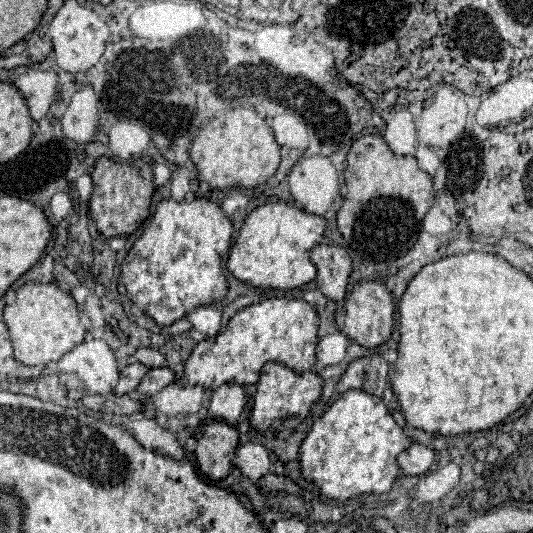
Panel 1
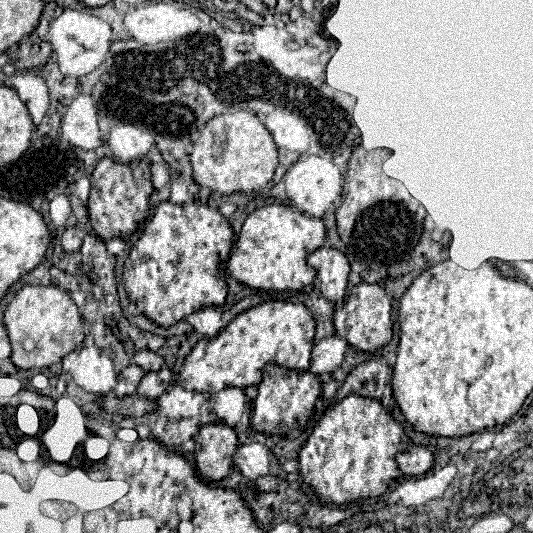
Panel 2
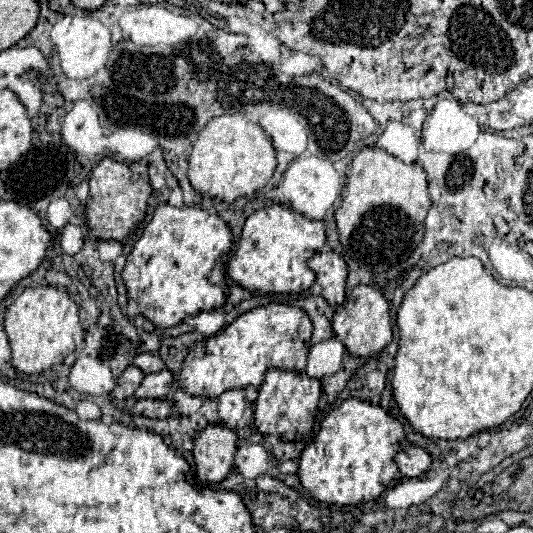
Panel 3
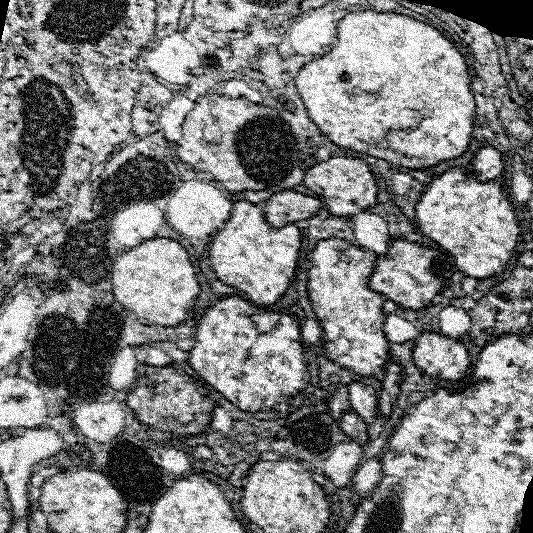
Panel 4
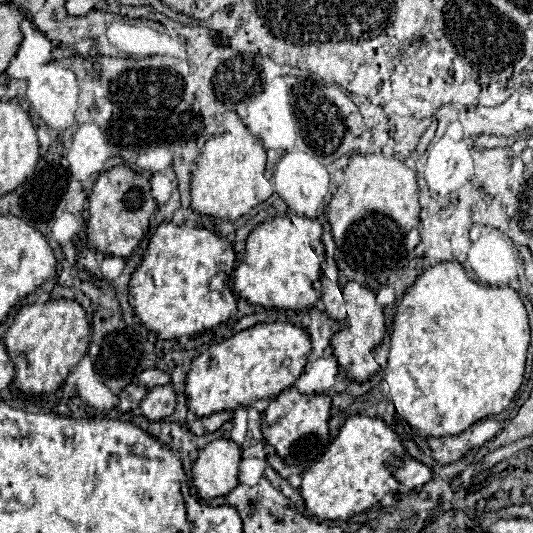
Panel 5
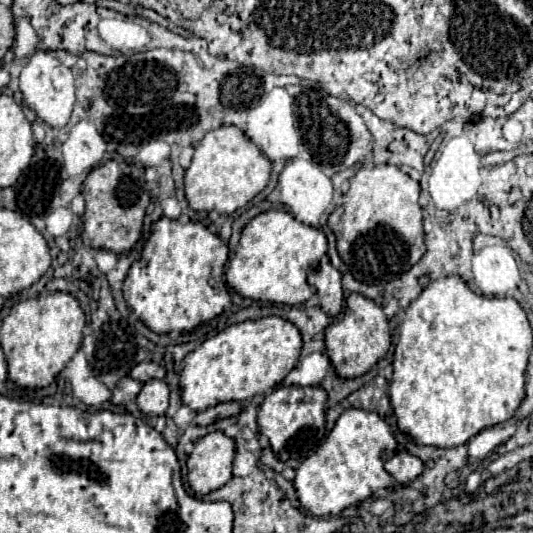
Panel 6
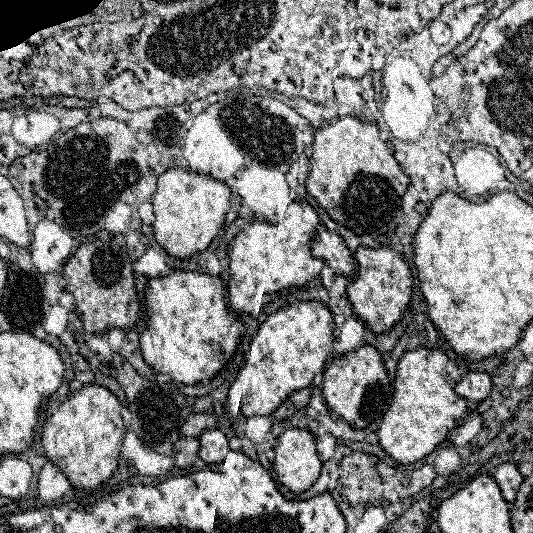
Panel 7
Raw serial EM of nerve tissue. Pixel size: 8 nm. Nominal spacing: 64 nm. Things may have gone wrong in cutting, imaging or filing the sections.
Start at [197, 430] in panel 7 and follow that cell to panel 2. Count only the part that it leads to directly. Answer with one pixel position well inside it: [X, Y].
[150, 361]

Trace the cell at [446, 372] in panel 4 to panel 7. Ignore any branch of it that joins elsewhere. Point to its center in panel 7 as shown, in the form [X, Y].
[297, 465]

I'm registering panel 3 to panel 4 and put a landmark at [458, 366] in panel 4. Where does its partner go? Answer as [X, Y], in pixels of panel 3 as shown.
[207, 474]

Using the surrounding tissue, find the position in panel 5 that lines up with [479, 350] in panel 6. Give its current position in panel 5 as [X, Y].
[474, 342]

